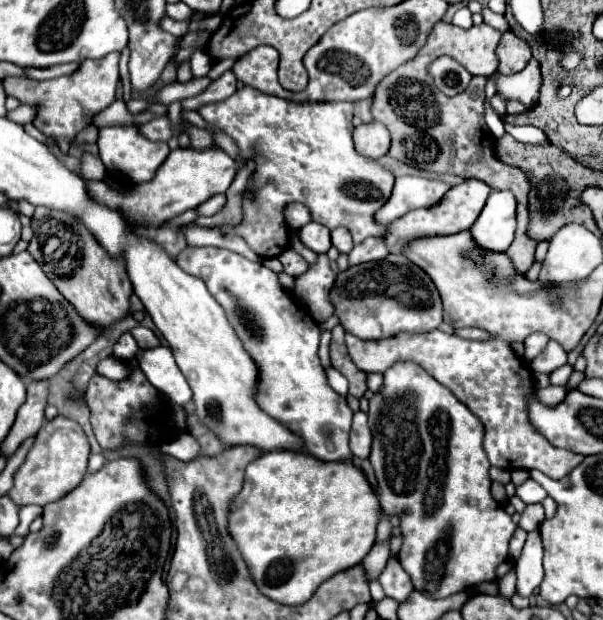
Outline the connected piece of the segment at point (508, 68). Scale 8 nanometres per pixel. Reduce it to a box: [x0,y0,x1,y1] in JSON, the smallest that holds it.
[497,32,531,76]

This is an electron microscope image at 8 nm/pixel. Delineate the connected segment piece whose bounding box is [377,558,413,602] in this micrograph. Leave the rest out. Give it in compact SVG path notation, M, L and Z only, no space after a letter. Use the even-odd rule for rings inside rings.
M389 558L385 570L381 572L381 576L377 578L385 590L385 596L403 602L407 600L407 596L411 594L413 586L411 586L411 578L407 578L405 570L401 568L401 564L395 558Z

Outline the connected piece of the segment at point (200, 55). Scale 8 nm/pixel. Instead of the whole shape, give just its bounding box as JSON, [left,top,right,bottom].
[189,50,213,78]

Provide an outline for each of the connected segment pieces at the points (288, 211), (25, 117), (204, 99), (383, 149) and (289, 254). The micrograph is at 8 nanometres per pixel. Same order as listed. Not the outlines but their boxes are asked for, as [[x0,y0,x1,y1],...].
[[283,202,312,230],[5,104,35,124],[183,70,237,110],[353,122,391,160],[277,248,309,278]]

